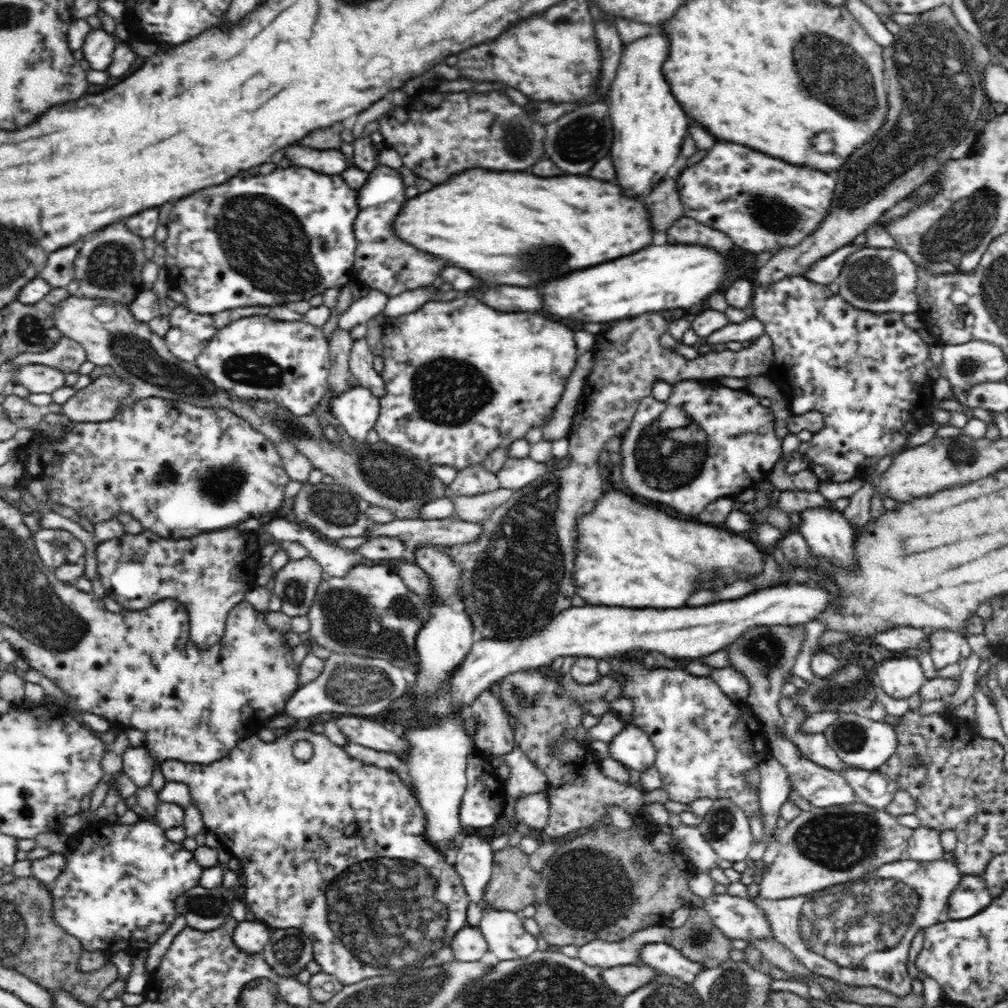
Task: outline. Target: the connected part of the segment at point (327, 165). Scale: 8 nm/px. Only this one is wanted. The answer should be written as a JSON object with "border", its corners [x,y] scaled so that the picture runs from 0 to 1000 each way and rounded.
{"border":[[[286,145],[286,147],[282,147],[282,153],[286,159],[289,159],[291,165],[309,166],[310,169],[319,173],[337,174],[344,168],[343,158],[337,148],[325,147],[323,149]]]}

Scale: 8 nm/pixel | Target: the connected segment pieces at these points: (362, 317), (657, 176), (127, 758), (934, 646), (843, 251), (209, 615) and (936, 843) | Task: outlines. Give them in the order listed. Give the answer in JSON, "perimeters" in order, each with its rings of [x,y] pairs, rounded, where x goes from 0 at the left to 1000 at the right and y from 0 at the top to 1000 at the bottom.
{"perimeters":[[[[366,287],[365,292],[347,302],[340,313],[336,313],[335,324],[347,328],[354,321],[362,321],[374,312],[379,311],[385,294],[376,288]]],[[[645,33],[633,40],[618,45],[615,64],[611,77],[602,93],[605,119],[609,127],[609,145],[607,159],[613,173],[613,183],[621,187],[623,194],[635,194],[639,187],[651,185],[661,171],[669,165],[675,155],[675,146],[683,134],[683,117],[677,105],[667,97],[667,89],[663,89],[663,81],[659,81],[659,73],[655,73],[655,65],[659,62],[659,38],[655,34]]],[[[129,740],[120,750],[121,765],[133,775],[136,782],[147,780],[157,754],[151,752],[143,740]]],[[[925,625],[921,627],[921,646],[927,661],[931,665],[942,661],[942,659],[954,658],[964,649],[964,643],[959,633],[952,628],[942,625]]],[[[855,243],[835,244],[831,248],[827,248],[825,252],[818,253],[812,260],[808,260],[798,275],[810,282],[821,284],[830,278],[830,273],[833,272],[834,264],[838,257],[841,256],[844,249],[852,248]]],[[[235,523],[203,527],[190,534],[169,535],[150,526],[139,530],[123,528],[117,535],[97,538],[95,545],[96,569],[104,583],[104,591],[115,595],[123,604],[143,605],[161,594],[172,594],[187,604],[190,636],[206,642],[222,629],[222,615],[246,585],[254,579],[254,565],[259,556],[259,542],[253,529],[236,527]]],[[[911,820],[906,823],[900,833],[901,841],[898,851],[909,855],[927,855],[933,853],[938,843],[934,838],[933,825],[921,820]]]]}

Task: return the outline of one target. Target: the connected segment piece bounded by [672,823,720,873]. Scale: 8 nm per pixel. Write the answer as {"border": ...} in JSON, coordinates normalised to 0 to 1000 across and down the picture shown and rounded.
{"border":[[[675,816],[667,824],[669,837],[678,845],[690,864],[700,866],[702,863],[711,860],[714,851],[700,835],[692,820]]]}

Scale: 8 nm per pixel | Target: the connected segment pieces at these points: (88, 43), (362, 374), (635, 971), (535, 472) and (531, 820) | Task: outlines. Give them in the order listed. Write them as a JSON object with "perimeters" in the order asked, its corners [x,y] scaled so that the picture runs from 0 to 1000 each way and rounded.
{"perimeters":[[[[91,28],[81,46],[83,59],[96,70],[106,70],[112,60],[114,40],[103,28]]],[[[363,336],[350,338],[346,351],[348,373],[353,377],[354,382],[360,383],[368,387],[369,391],[378,394],[383,391],[383,384],[378,371],[371,367],[369,357],[371,357],[371,352],[367,348]]],[[[641,956],[616,957],[608,960],[595,961],[596,971],[601,980],[619,989],[639,975],[647,972],[653,964]]],[[[506,452],[491,472],[495,475],[497,484],[510,488],[524,483],[544,466],[545,459],[532,458],[526,453],[508,454]]],[[[545,785],[532,786],[514,792],[511,798],[511,810],[508,815],[515,817],[518,824],[529,824],[534,827],[544,815]]]]}

